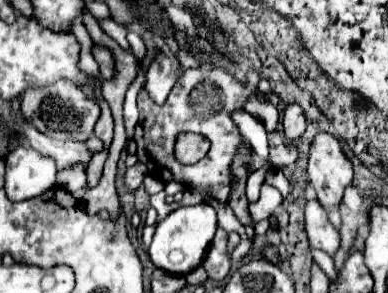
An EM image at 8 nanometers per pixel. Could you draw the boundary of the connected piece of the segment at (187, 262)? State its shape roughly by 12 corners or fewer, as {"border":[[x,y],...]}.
{"border":[[211,205],[157,223],[149,257],[167,273],[201,265],[215,235]]}

